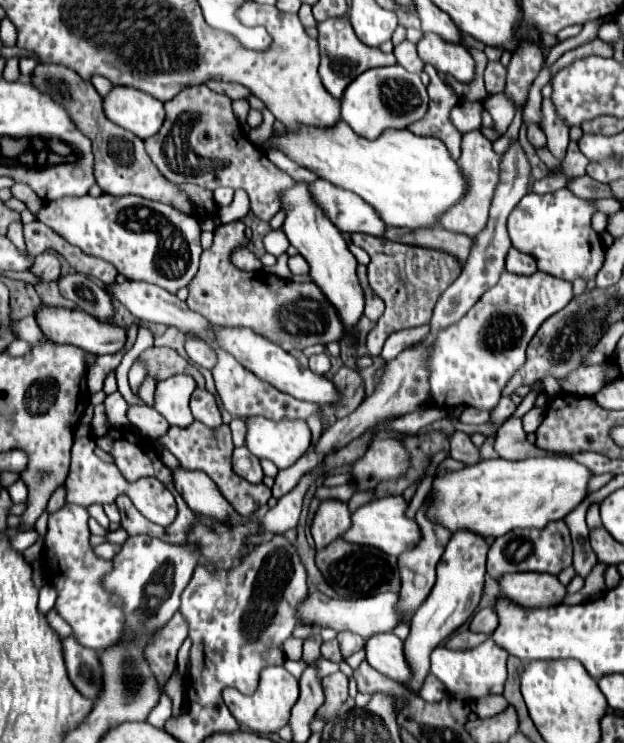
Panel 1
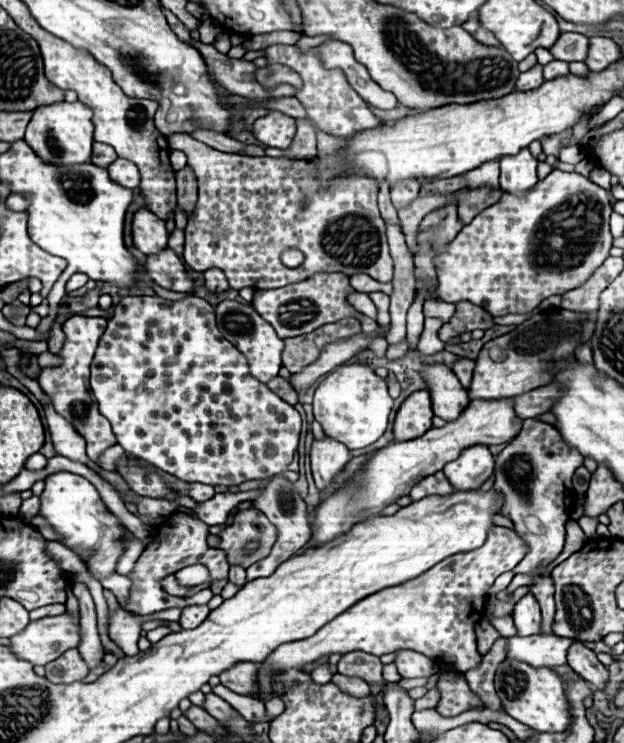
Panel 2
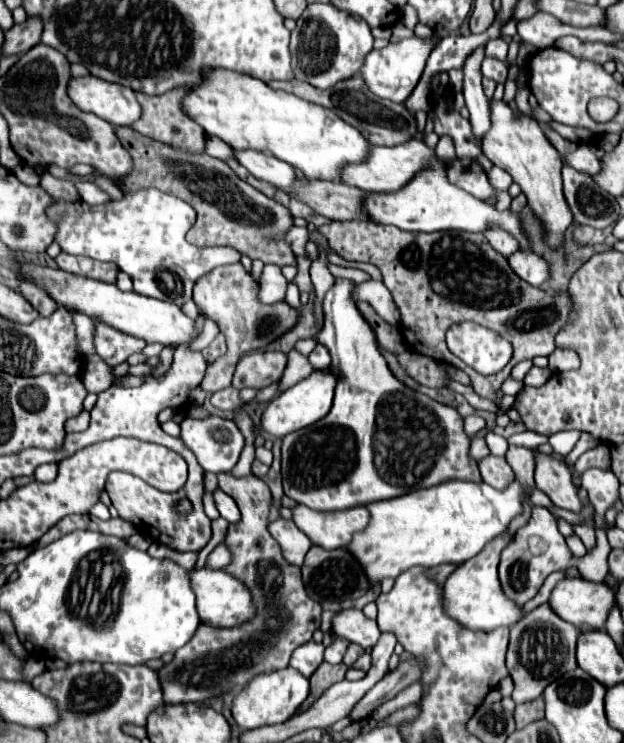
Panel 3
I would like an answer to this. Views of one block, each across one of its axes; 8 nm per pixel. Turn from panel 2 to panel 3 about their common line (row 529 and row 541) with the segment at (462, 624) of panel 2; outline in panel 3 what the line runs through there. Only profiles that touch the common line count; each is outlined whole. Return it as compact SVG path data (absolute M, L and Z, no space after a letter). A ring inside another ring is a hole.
M506 532L500 534L498 538L488 542L488 546L484 546L484 550L480 554L476 554L476 558L470 558L468 562L460 564L456 568L456 572L452 572L448 576L448 580L444 584L444 608L450 618L458 620L460 624L464 624L472 630L496 630L500 626L510 628L518 622L518 618L524 616L524 606L512 602L502 592L498 572L496 572L498 554L508 542L510 542L510 536Z

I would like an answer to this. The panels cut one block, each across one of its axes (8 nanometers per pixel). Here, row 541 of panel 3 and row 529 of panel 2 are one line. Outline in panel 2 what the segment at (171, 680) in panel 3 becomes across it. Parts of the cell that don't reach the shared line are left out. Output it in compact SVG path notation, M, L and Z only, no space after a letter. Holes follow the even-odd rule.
M246 508L236 512L234 522L220 532L220 538L220 550L228 554L228 562L248 568L248 564L254 564L256 560L268 556L276 540L276 528L260 510ZM248 542L258 542L258 548L252 554L244 552L244 546Z

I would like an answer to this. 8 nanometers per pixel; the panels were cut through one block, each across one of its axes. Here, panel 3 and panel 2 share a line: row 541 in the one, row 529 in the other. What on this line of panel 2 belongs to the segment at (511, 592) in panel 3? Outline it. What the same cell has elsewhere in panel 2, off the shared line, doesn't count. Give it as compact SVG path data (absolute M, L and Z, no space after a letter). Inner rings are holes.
M524 420L520 434L508 442L508 446L496 456L496 480L494 488L502 492L504 496L504 508L502 516L510 518L514 524L514 532L524 538L524 542L530 544L528 556L512 570L514 574L526 574L538 570L538 578L528 590L536 596L540 608L542 608L542 634L552 634L552 624L554 624L554 614L556 614L556 604L554 604L554 584L550 576L544 576L546 566L562 552L564 548L564 524L568 522L570 514L570 504L572 504L572 476L576 468L580 468L584 458L568 448L556 428L552 428L546 422L538 420Z

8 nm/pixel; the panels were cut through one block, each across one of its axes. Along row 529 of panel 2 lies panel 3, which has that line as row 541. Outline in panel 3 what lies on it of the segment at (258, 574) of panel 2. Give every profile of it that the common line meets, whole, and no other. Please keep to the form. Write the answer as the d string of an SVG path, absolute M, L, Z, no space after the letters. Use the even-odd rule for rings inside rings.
M278 518L276 522L268 524L268 532L282 546L284 560L290 562L292 566L302 566L304 556L310 550L312 542L308 540L306 534L302 534L298 530L298 526L294 524L294 520L282 520L282 518Z

